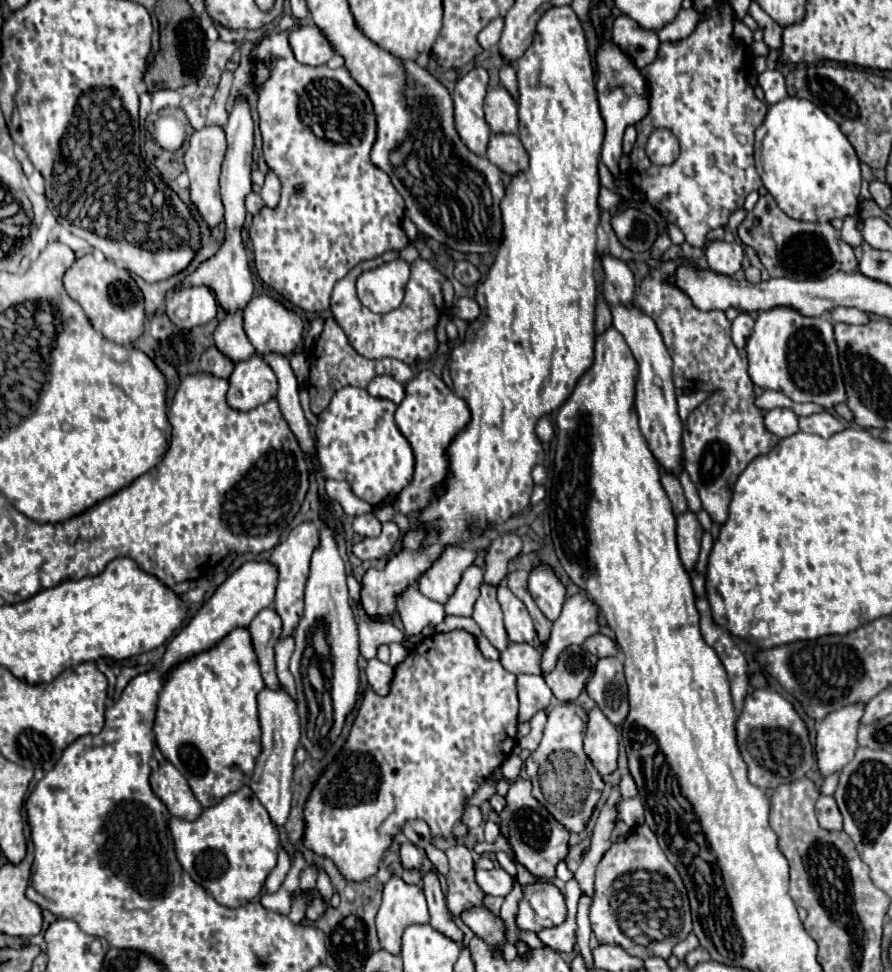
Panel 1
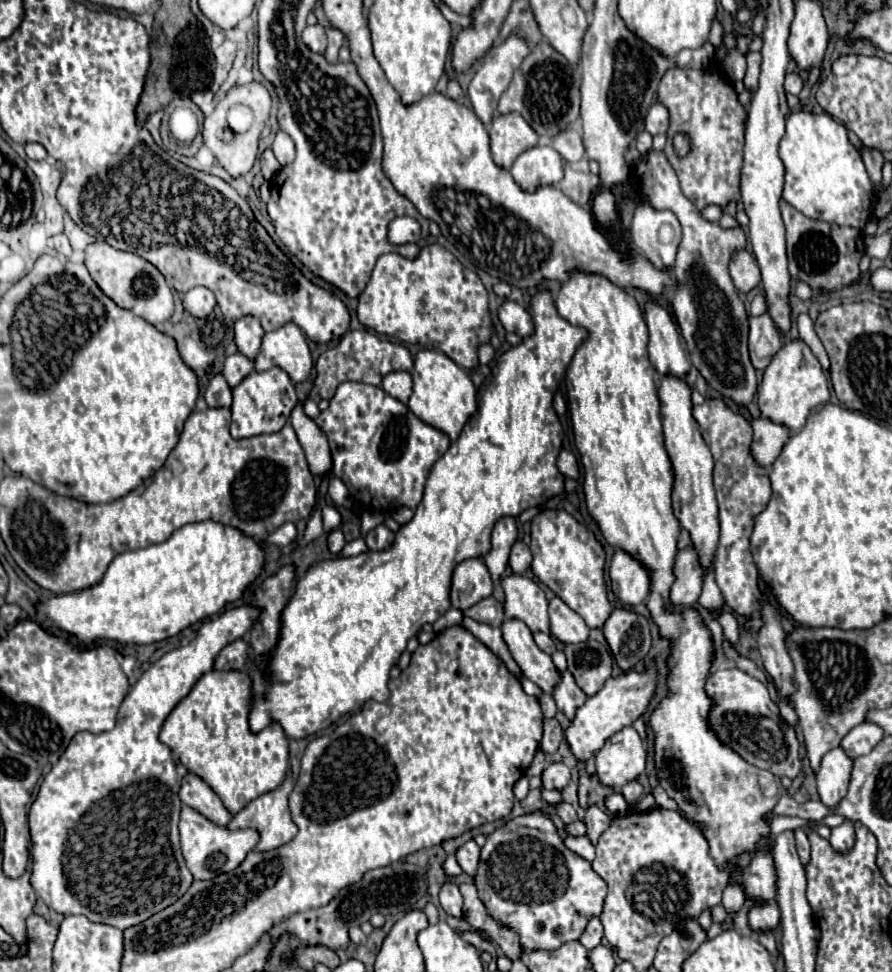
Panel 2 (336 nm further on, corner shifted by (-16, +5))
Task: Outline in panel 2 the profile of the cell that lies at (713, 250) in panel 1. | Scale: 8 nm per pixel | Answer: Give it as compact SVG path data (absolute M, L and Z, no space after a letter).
M740 249L730 259L730 277L738 291L750 291L760 283L760 269L752 253Z

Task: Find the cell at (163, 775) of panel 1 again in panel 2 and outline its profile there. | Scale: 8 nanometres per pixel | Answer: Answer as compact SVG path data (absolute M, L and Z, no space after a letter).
M188 773L182 777L182 789L178 795L184 805L196 809L216 825L228 825L228 821L232 819L230 811L224 807L224 803L212 791L212 787L194 773Z

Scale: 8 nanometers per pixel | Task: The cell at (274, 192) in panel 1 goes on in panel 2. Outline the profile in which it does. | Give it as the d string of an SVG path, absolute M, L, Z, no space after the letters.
M284 131L276 133L272 151L274 151L276 159L280 161L280 165L288 165L288 163L294 161L294 143L292 143L292 139Z

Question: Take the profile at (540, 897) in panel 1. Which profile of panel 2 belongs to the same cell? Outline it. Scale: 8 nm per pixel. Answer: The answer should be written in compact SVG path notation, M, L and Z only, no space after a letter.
M542 813L514 817L504 827L488 835L480 853L480 869L474 877L474 883L480 899L484 905L488 905L488 913L492 913L504 925L512 925L512 929L520 933L520 943L526 951L558 949L560 945L578 939L588 923L588 917L600 915L606 897L606 885L602 877L594 873L588 861L564 849L562 837L558 835L554 823Z

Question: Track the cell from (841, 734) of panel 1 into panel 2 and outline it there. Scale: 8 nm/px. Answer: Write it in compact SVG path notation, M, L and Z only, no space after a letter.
M844 747L830 749L822 757L820 769L816 773L820 801L824 801L824 805L834 809L848 791L850 777L852 777L852 757L846 753Z

